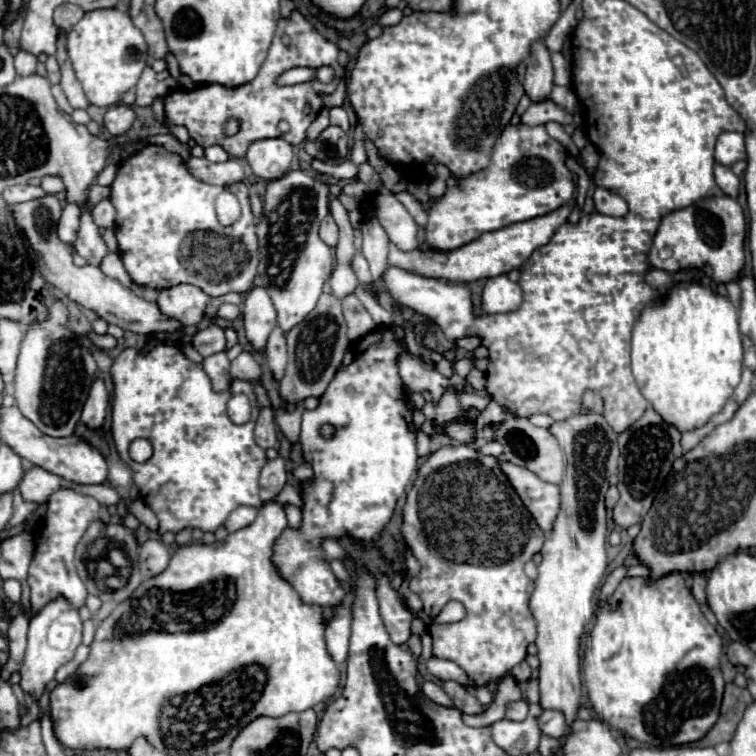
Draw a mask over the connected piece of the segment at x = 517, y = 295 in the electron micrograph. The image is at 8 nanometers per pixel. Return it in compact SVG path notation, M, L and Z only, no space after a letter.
M494 276L486 282L482 292L484 312L512 312L522 304L522 290L516 282L512 284L494 284L494 282L512 282L508 276Z

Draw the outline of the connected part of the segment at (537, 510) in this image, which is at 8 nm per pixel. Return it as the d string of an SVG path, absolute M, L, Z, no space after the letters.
M504 462L502 470L518 492L518 496L522 498L528 512L534 516L536 524L548 534L560 508L560 488L556 484L540 480L528 468L520 468L510 462Z

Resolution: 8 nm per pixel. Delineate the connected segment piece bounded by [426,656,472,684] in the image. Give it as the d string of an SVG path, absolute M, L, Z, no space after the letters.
M432 656L432 658L426 662L426 668L428 668L428 672L430 672L434 678L438 678L438 680L442 680L442 682L454 680L454 682L458 682L458 684L472 684L470 678L466 676L466 672L464 672L458 664L450 662L450 660L442 660L442 658L434 658L434 656Z

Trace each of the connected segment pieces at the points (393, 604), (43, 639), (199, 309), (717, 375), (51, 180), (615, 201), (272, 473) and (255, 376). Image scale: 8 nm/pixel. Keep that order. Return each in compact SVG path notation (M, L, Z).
M380 578L378 586L376 586L376 596L378 596L378 604L380 604L380 616L384 620L384 626L390 634L390 640L394 644L406 644L406 640L410 638L410 622L412 622L412 614L410 610L400 602L398 592L390 588L388 578Z
M58 598L50 604L46 604L44 610L34 614L30 620L28 648L26 648L22 668L20 668L20 688L28 696L40 700L46 686L54 680L58 668L72 660L74 650L78 648L80 640L82 640L82 620L78 616L78 612L64 598Z
M178 284L158 290L156 304L166 316L180 320L184 326L194 326L204 318L204 306L208 300L210 296L206 296L200 288L192 284Z
M684 282L678 288L670 288L662 300L650 304L644 310L644 314L640 316L640 320L636 322L636 326L632 330L632 374L634 374L634 380L636 380L642 396L662 416L662 420L668 420L668 424L680 428L680 432L688 432L692 428L702 428L712 416L722 412L724 404L732 398L734 388L740 384L740 378L742 378L742 338L740 338L740 330L738 330L738 312L732 306L732 302L728 298L712 292L710 288L700 286L698 282Z
M46 176L42 178L42 188L46 194L62 194L64 192L64 184L60 178L56 176Z
M596 188L594 204L600 214L608 214L608 216L624 216L628 212L628 204L618 194L604 188Z
M282 456L266 462L266 466L260 472L260 498L262 498L262 502L272 500L284 488L286 476L288 476L286 464L284 464Z
M242 352L238 358L234 358L230 364L230 372L236 380L248 380L248 382L258 382L262 376L262 368L252 358L250 352Z

